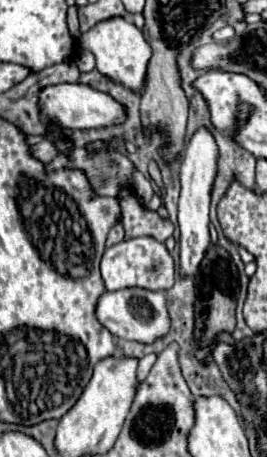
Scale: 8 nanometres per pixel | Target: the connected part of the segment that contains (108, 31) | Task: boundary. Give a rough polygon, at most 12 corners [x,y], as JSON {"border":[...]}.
{"border":[[128,19],[102,21],[80,37],[96,69],[144,91],[152,49]]}

